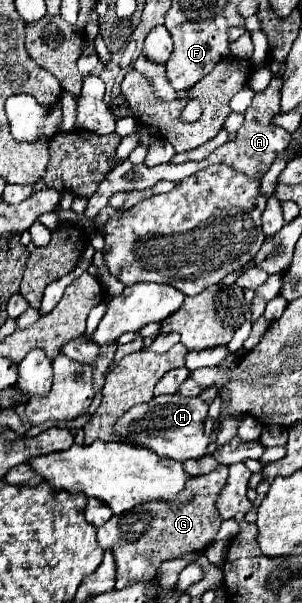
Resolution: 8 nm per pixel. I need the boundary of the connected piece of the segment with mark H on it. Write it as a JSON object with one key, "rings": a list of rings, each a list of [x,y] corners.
{"rings":[[[161,395],[155,397],[147,405],[135,405],[127,415],[119,419],[115,431],[131,445],[137,447],[151,447],[161,457],[173,461],[187,461],[187,459],[201,459],[207,455],[207,447],[211,437],[205,435],[203,423],[207,417],[209,405],[201,397],[183,397],[183,395]]]}

